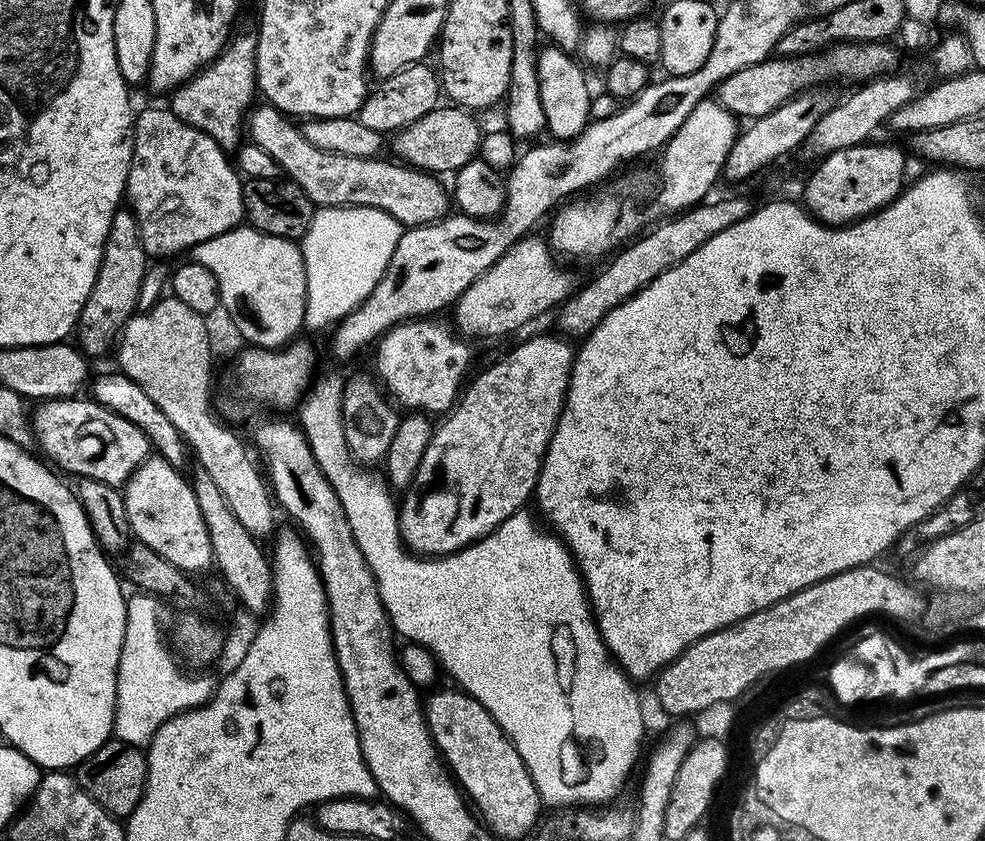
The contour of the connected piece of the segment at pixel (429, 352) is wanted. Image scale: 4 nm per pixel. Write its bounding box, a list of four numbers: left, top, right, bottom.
[374,318,472,414]

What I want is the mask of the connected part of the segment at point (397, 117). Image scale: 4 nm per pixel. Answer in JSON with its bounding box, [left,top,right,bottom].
[358,62,442,134]

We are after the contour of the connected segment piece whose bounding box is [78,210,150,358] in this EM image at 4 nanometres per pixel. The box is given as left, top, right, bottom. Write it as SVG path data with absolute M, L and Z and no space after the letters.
M130 210L116 211L110 222L110 234L106 234L96 281L80 315L78 344L85 356L95 358L95 356L104 356L107 352L109 355L113 351L114 342L119 341L125 322L137 311L142 282L149 267L150 257L140 241L136 215Z

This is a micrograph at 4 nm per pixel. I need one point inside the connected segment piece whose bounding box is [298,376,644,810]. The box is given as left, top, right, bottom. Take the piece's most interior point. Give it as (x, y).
(508, 617)

